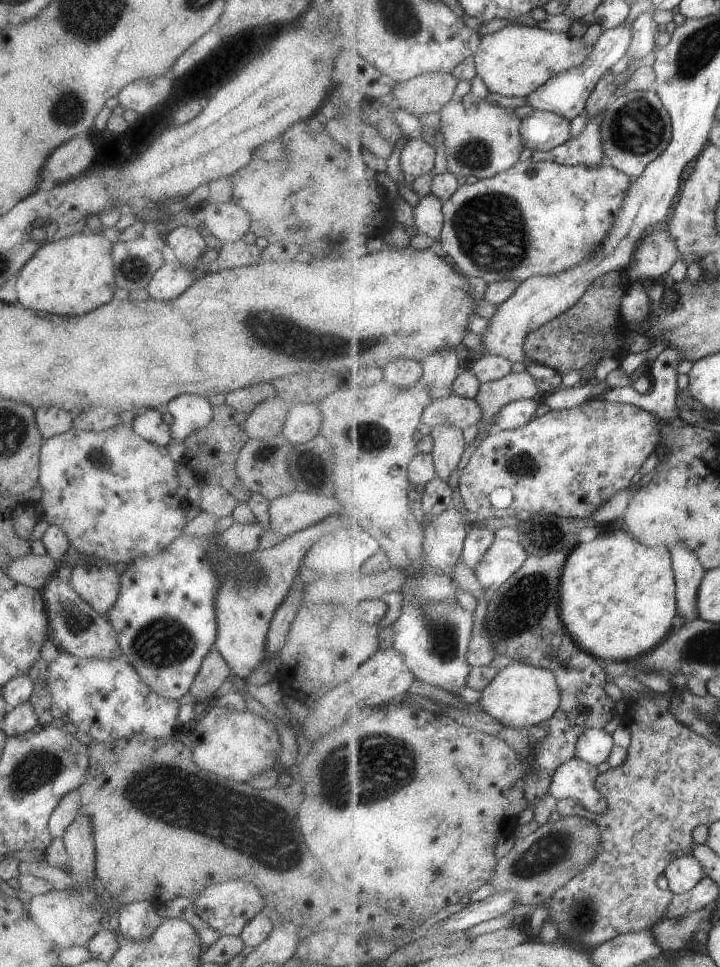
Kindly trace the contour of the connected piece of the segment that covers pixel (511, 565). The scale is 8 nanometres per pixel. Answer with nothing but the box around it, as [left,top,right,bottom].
[476,539,530,595]

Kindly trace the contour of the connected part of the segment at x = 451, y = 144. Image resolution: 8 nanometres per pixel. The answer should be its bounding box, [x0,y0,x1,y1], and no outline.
[440,92,528,180]

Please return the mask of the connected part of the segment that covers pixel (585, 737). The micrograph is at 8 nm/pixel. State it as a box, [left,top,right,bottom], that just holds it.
[577,727,614,766]

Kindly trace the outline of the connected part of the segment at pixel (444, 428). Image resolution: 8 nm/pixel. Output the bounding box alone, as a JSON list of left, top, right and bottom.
[430,423,466,482]

